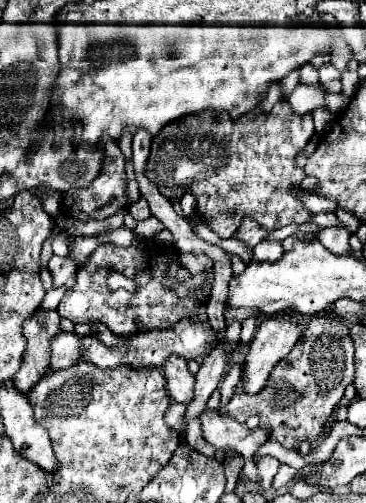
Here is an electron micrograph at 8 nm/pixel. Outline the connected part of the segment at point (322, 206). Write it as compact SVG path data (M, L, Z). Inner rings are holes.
M296 191L296 197L310 209L310 213L322 213L322 211L330 211L330 213L336 213L338 211L338 205L332 203L330 199L326 197L316 197L312 193L304 193L304 191Z

